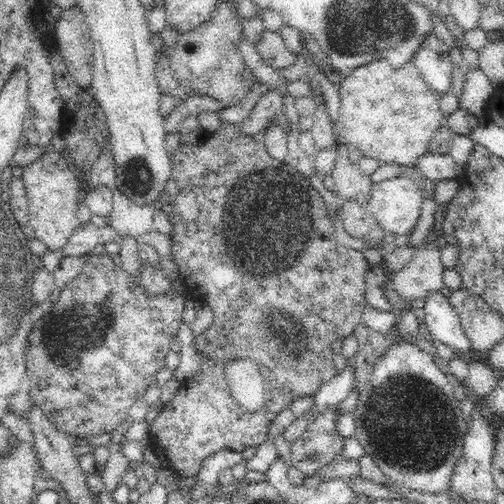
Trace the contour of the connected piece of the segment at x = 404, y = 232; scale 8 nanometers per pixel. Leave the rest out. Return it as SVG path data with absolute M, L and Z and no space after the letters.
M400 176L373 183L364 204L385 234L406 237L419 219L424 199L417 181Z

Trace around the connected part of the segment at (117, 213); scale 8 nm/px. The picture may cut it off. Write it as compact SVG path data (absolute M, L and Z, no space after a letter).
M117 187L112 189L113 208L108 218L121 238L126 236L137 237L147 232L152 232L153 228L153 208L144 207L132 202Z

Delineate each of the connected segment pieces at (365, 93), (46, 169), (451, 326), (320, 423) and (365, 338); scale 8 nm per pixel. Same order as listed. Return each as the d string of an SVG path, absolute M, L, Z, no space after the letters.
M386 59L366 63L360 68L351 70L350 76L343 77L338 88L341 98L340 111L338 119L333 121L336 144L346 145L349 149L355 148L362 152L363 157L372 158L384 164L416 168L419 159L429 152L428 145L446 119L438 103L439 94L424 82L420 71L412 61L399 69L395 69Z
M50 149L42 157L23 167L21 177L28 199L28 224L33 228L35 237L46 244L47 250L63 249L74 230L81 225L80 219L76 216L76 210L84 194L82 175L76 172L64 153Z
M440 291L426 294L424 306L419 312L424 317L427 330L432 339L450 348L455 353L468 352L472 349L463 326L454 307Z
M339 406L329 407L291 445L291 461L305 477L315 475L338 456L344 437L336 430Z
M363 322L356 326L353 335L358 339L360 347L348 364L354 369L354 389L361 392L369 382L376 362L393 346L393 342L387 336L368 329Z

